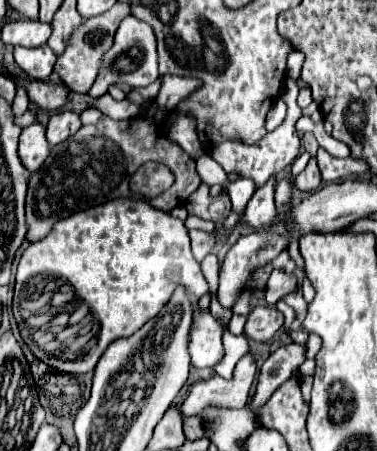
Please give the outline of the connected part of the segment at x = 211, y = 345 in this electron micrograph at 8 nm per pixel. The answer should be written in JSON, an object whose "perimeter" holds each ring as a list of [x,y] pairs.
{"perimeter":[[[196,302],[188,352],[192,358],[192,366],[196,368],[212,368],[224,356],[222,326],[208,310],[200,310]]]}

